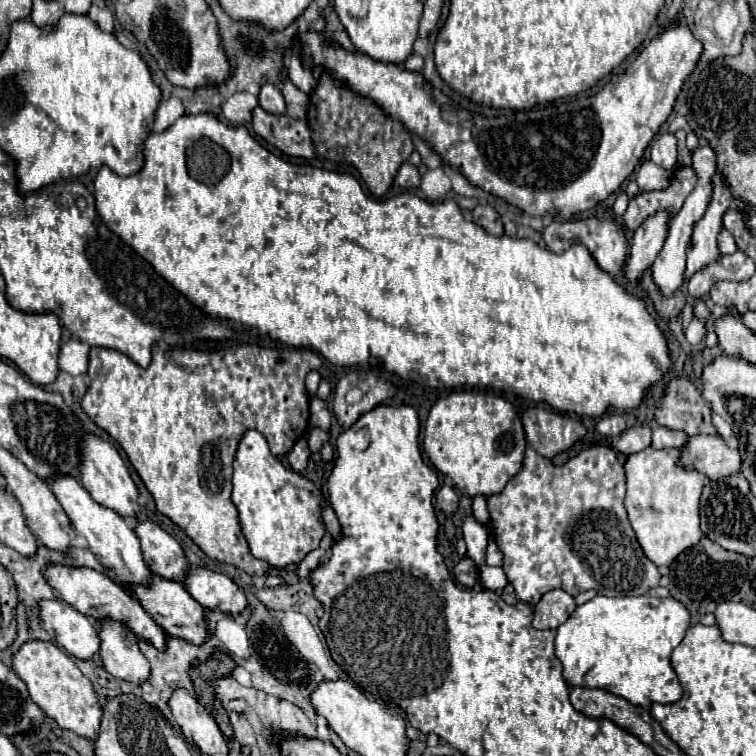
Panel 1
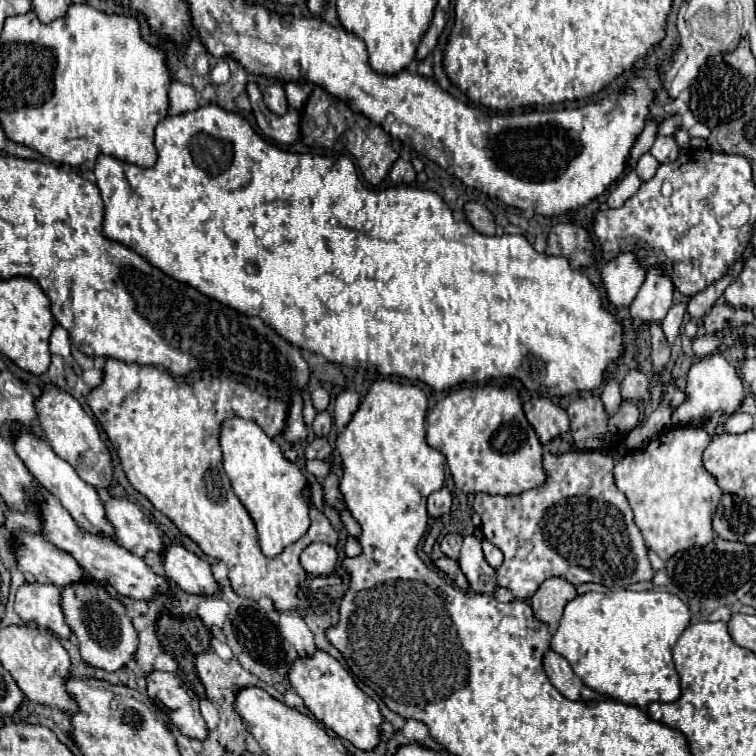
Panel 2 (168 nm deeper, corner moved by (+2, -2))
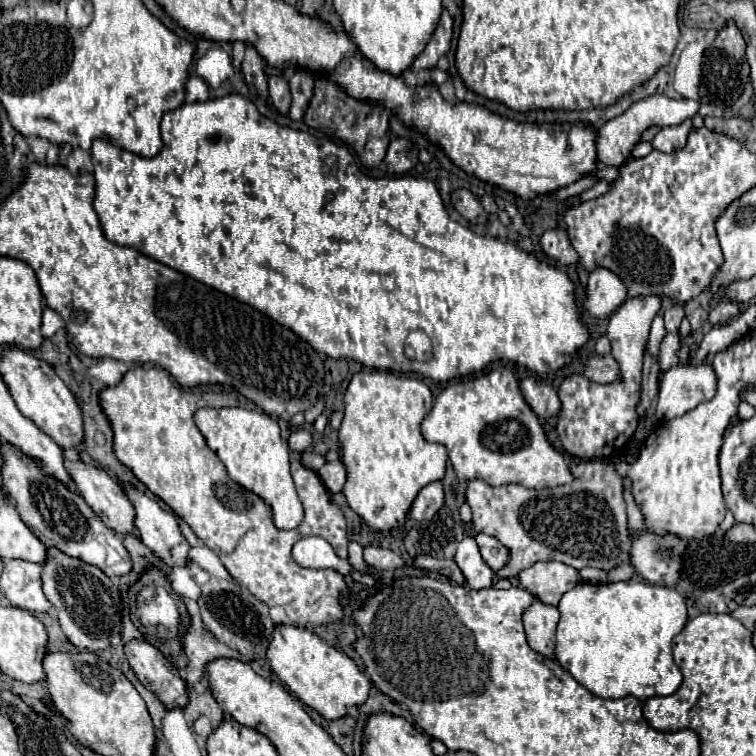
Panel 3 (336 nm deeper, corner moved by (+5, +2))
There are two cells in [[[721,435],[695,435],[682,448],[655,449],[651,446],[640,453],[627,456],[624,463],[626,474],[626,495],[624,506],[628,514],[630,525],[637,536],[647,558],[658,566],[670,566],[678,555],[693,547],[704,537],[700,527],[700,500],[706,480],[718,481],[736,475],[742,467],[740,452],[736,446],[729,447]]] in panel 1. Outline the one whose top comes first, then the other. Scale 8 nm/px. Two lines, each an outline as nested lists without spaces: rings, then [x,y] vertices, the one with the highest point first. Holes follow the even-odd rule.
[[[695,435],[682,446],[680,463],[685,468],[696,469],[708,480],[718,481],[736,475],[742,467],[740,452],[736,446],[729,447],[721,435]]]
[[[651,446],[640,453],[627,456],[624,463],[626,495],[624,506],[630,525],[647,558],[658,566],[670,566],[678,555],[693,547],[704,537],[700,527],[700,500],[707,478],[696,469],[685,468],[680,463],[682,448],[655,449]]]

